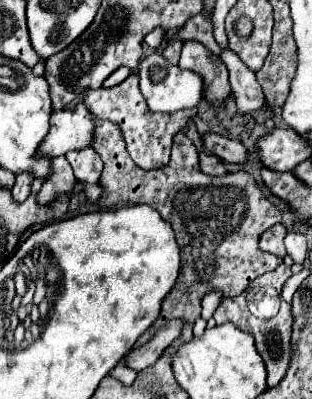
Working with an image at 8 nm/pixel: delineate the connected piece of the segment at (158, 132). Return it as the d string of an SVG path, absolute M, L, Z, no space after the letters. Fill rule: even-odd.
M133 73L129 75L123 83L105 89L87 89L83 95L83 103L93 111L97 119L109 119L115 121L127 141L127 151L131 159L141 167L141 169L161 169L171 161L171 143L177 131L185 129L185 123L197 113L197 109L183 109L175 113L153 113L149 111L141 91L139 91L139 77Z

